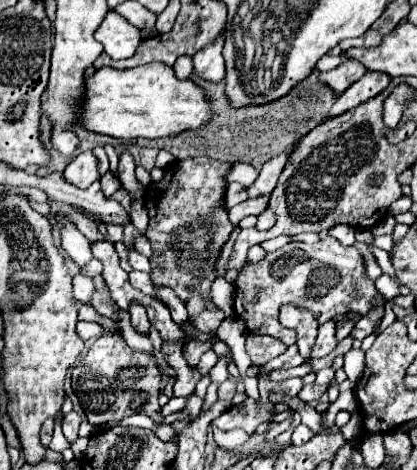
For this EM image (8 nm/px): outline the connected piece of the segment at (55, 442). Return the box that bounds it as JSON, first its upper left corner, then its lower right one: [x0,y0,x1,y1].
[49,411,70,452]

